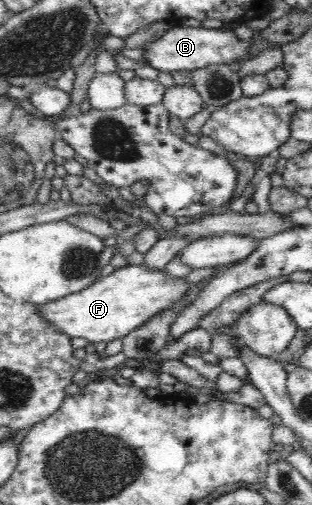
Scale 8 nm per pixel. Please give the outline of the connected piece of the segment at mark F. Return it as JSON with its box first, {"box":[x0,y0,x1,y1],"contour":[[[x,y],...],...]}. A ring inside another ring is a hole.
{"box":[35,265,192,343],"contour":[[[126,265],[115,268],[110,275],[101,275],[92,285],[60,299],[35,304],[41,316],[68,337],[84,337],[90,343],[123,339],[150,318],[179,300],[192,284],[184,277],[168,277],[162,269],[150,271],[145,265]]]}

